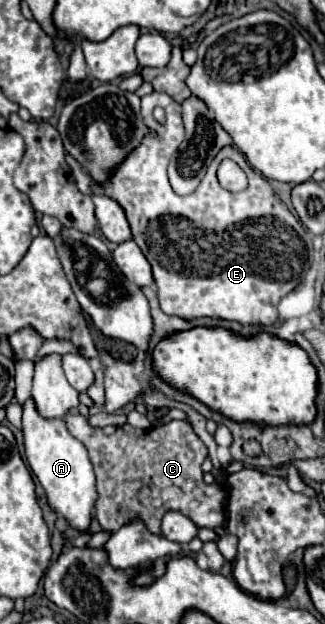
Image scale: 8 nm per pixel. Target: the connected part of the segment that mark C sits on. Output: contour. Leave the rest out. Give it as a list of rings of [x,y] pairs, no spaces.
[[[66,415],[64,423],[68,431],[84,443],[88,449],[90,461],[94,465],[96,473],[96,489],[98,489],[98,501],[96,501],[96,519],[100,521],[104,531],[116,533],[120,527],[128,525],[130,521],[142,521],[150,533],[160,533],[162,517],[168,511],[178,511],[186,515],[196,527],[210,527],[216,529],[224,523],[224,499],[226,489],[222,489],[218,483],[206,485],[202,479],[202,461],[208,457],[206,445],[200,441],[200,437],[192,431],[188,421],[170,421],[162,427],[150,427],[150,429],[136,429],[128,423],[118,427],[116,433],[104,435],[102,429],[90,427],[86,423],[86,417],[82,415]]]

